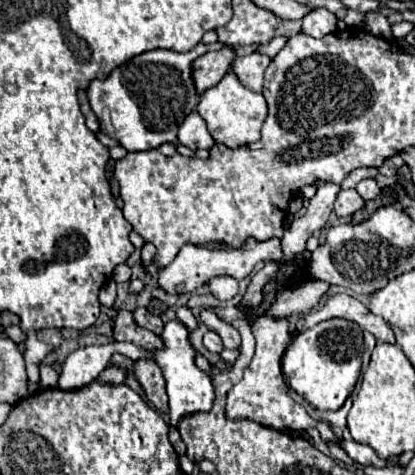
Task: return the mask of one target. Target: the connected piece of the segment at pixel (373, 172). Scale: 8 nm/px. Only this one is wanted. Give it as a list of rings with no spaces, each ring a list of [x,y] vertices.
[[[354,169],[342,183],[340,183],[340,187],[344,187],[344,189],[352,189],[358,181],[362,181],[362,179],[368,179],[368,177],[376,177],[378,175],[378,169]]]

